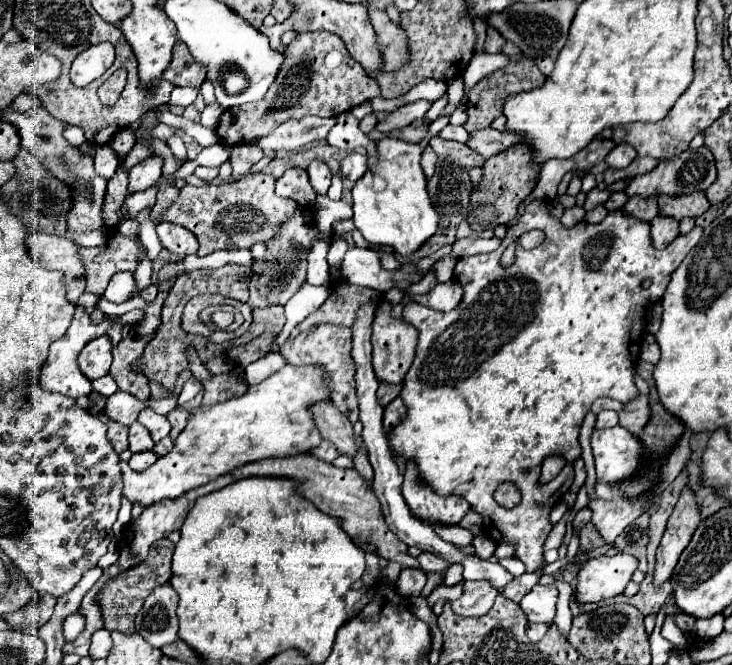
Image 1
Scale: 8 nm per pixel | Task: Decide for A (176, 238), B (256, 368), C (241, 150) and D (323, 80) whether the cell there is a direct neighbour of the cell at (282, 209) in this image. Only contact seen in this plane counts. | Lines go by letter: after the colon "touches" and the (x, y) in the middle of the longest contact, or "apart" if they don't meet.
A: touches (185, 229)
B: apart
C: touches (240, 177)
D: apart

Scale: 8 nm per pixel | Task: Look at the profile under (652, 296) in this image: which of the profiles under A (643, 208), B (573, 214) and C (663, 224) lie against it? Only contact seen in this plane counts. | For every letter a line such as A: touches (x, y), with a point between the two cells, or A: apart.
A: touches (634, 217)
B: touches (570, 227)
C: touches (651, 240)

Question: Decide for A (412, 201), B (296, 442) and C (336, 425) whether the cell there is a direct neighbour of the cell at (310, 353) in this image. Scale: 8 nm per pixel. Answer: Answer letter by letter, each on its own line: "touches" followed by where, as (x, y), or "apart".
A: apart
B: touches (315, 366)
C: touches (341, 412)

